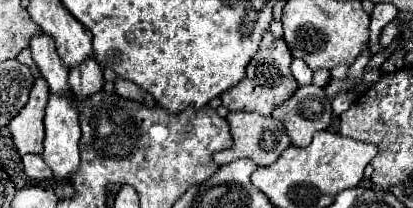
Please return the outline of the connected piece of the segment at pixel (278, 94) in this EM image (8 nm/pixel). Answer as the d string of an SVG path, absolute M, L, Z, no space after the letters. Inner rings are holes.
M265 30L255 56L247 64L245 78L237 86L233 86L221 94L223 106L229 110L247 110L247 112L257 112L261 116L271 116L273 108L279 106L281 102L285 102L297 90L297 80L293 78L291 68L289 68L291 60L293 60L293 56L291 56L285 40L275 38L271 30Z

